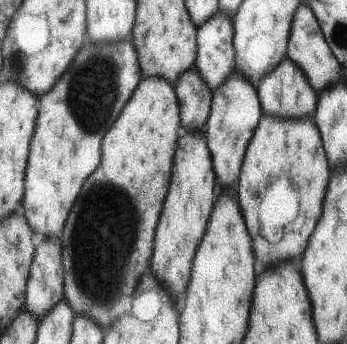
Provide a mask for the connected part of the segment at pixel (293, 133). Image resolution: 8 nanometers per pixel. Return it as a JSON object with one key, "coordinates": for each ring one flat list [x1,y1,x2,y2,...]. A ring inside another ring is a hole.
{"coordinates":[[261,113,259,124,255,126,251,140,247,143,238,179,235,182,241,216,245,221,247,232,253,236,251,238,253,252,255,252,255,260,259,260,259,264,269,264,269,262,275,262,281,258,302,256,303,250,307,246,307,240,309,240,307,236,313,232,315,223,321,214,330,171,319,130,317,130,315,123,311,122,309,116,307,118,277,118,277,116],[281,172,291,180,291,184,297,190,299,212,291,224,285,225,285,234,281,238,281,242,269,244,265,238,261,238,257,234,257,206,259,206,259,194]]}

